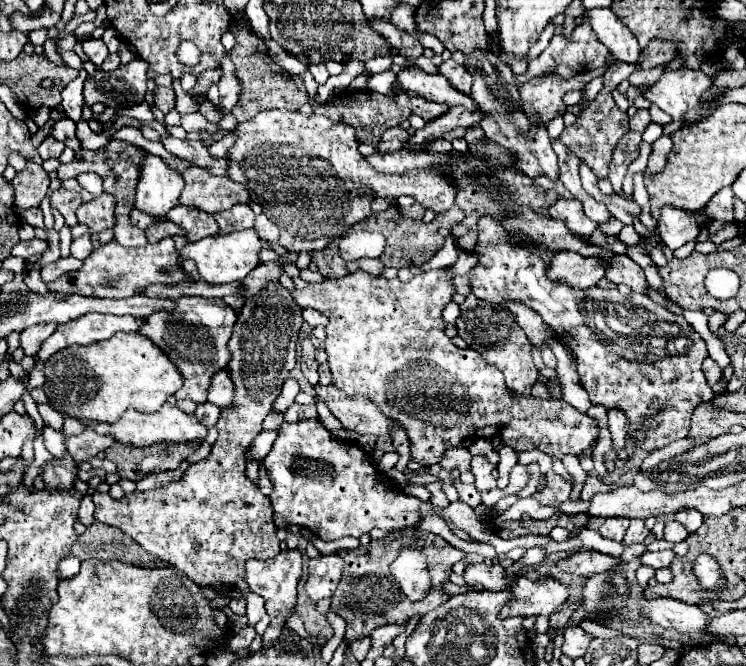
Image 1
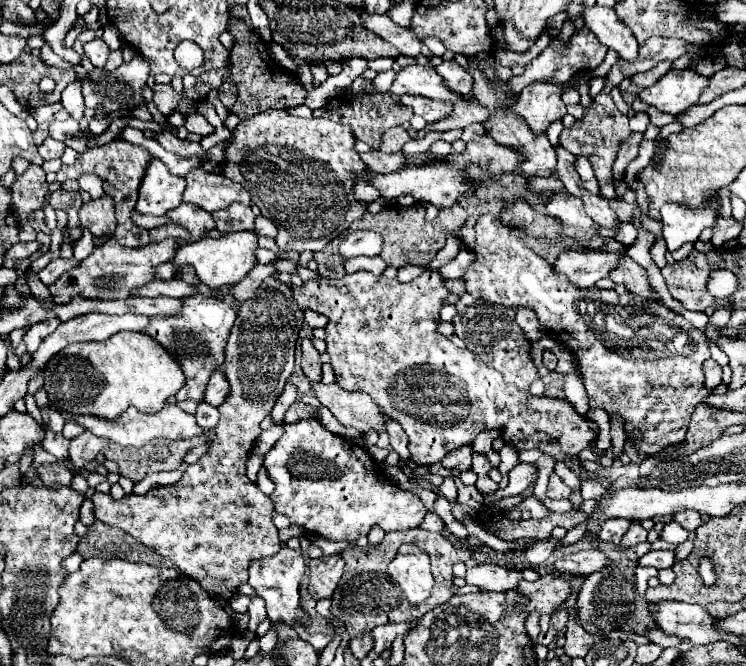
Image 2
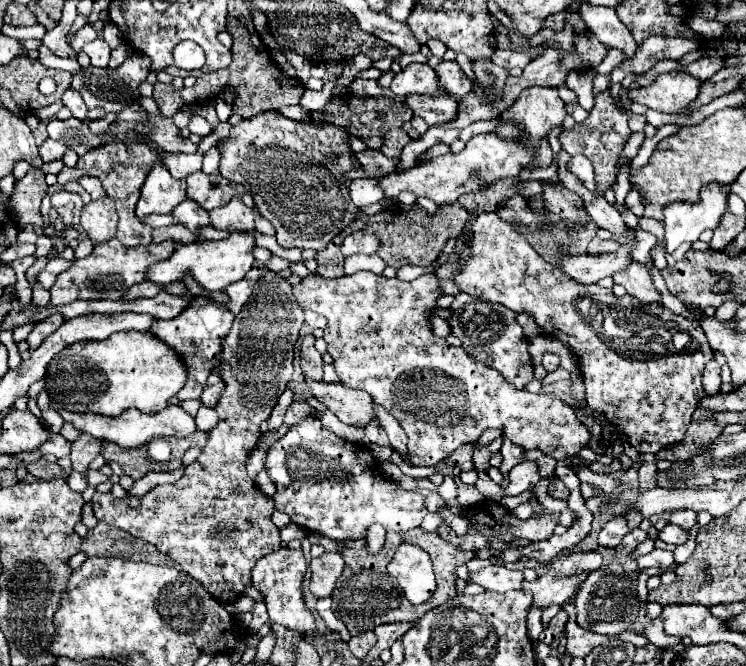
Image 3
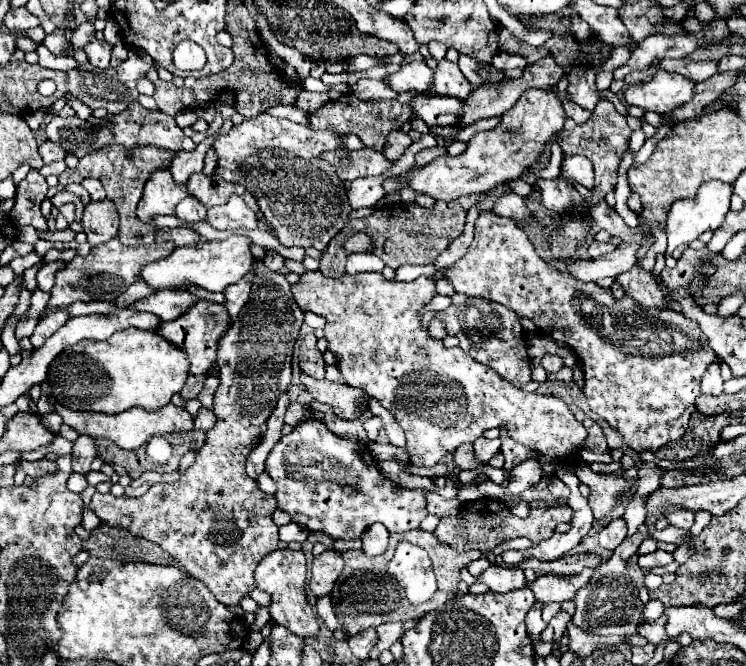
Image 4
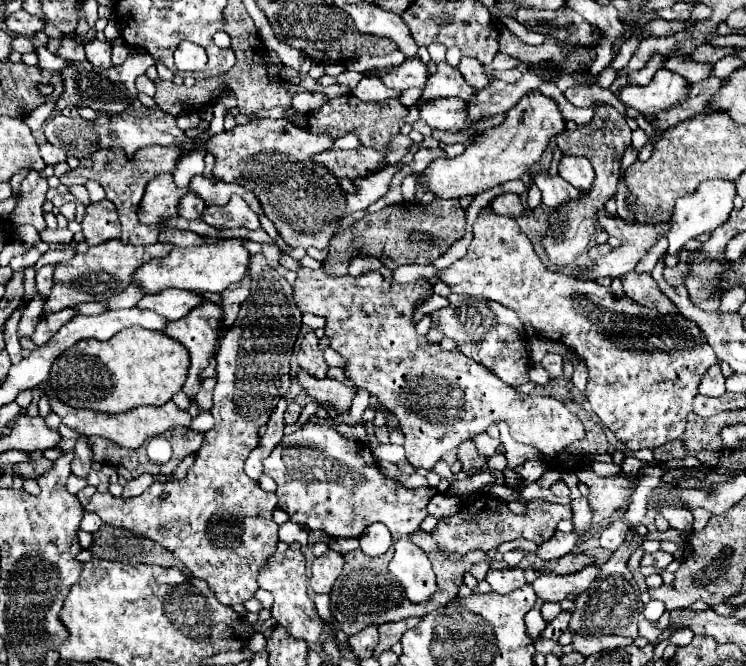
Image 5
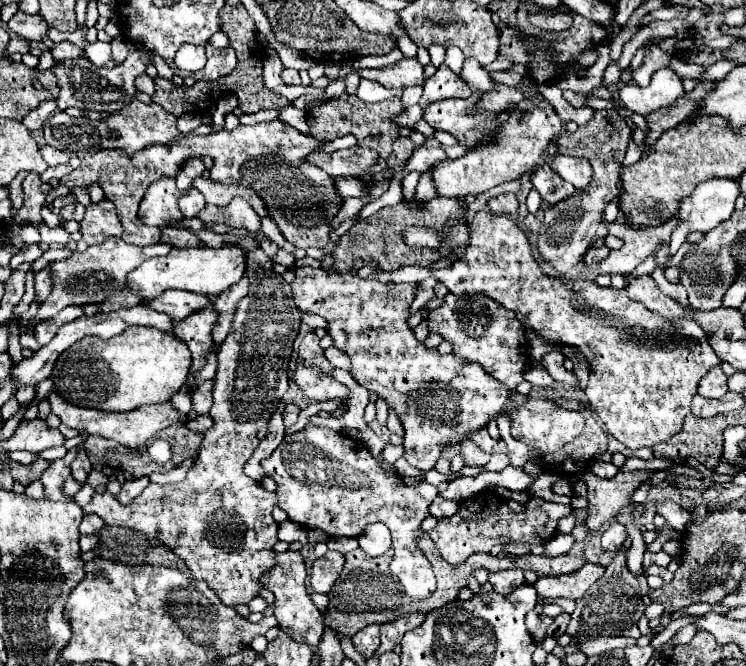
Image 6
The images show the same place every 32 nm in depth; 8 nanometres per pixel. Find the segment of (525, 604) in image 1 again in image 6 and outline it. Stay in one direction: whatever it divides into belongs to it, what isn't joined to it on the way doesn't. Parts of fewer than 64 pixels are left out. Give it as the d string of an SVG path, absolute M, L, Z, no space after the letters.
M586 562L578 572L560 574L560 576L542 576L534 588L544 598L570 598L578 600L586 590L602 576L602 566Z

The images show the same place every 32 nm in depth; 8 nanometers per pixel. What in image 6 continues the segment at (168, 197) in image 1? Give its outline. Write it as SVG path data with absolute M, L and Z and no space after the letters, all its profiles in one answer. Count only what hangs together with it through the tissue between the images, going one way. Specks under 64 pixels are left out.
M170 178L152 182L140 202L140 212L138 212L140 222L148 226L166 228L166 226L172 226L184 220L180 206L178 206L178 198L182 194L184 192L180 192L176 188L176 182Z

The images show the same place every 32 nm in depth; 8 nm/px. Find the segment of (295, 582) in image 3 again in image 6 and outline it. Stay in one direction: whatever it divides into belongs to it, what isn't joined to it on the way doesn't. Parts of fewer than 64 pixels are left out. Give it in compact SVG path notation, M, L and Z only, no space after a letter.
M286 550L276 556L276 566L262 576L262 584L274 592L276 596L276 612L274 616L280 622L280 628L300 644L308 644L310 648L316 648L320 644L320 636L324 632L324 616L320 610L314 606L306 592L306 568L300 552Z

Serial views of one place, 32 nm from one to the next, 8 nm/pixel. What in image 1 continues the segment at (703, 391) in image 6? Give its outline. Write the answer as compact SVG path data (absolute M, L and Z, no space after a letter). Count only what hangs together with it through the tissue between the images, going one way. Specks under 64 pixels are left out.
M706 358L704 364L702 364L702 370L706 374L706 380L708 380L708 386L714 386L722 380L722 368L712 360L712 358Z

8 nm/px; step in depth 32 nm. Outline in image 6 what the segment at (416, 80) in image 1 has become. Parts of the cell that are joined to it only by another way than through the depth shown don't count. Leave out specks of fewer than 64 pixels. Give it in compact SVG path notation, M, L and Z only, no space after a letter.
M402 58L396 64L388 64L382 68L362 68L358 76L364 80L374 80L384 88L406 88L424 84L424 68L416 58Z

